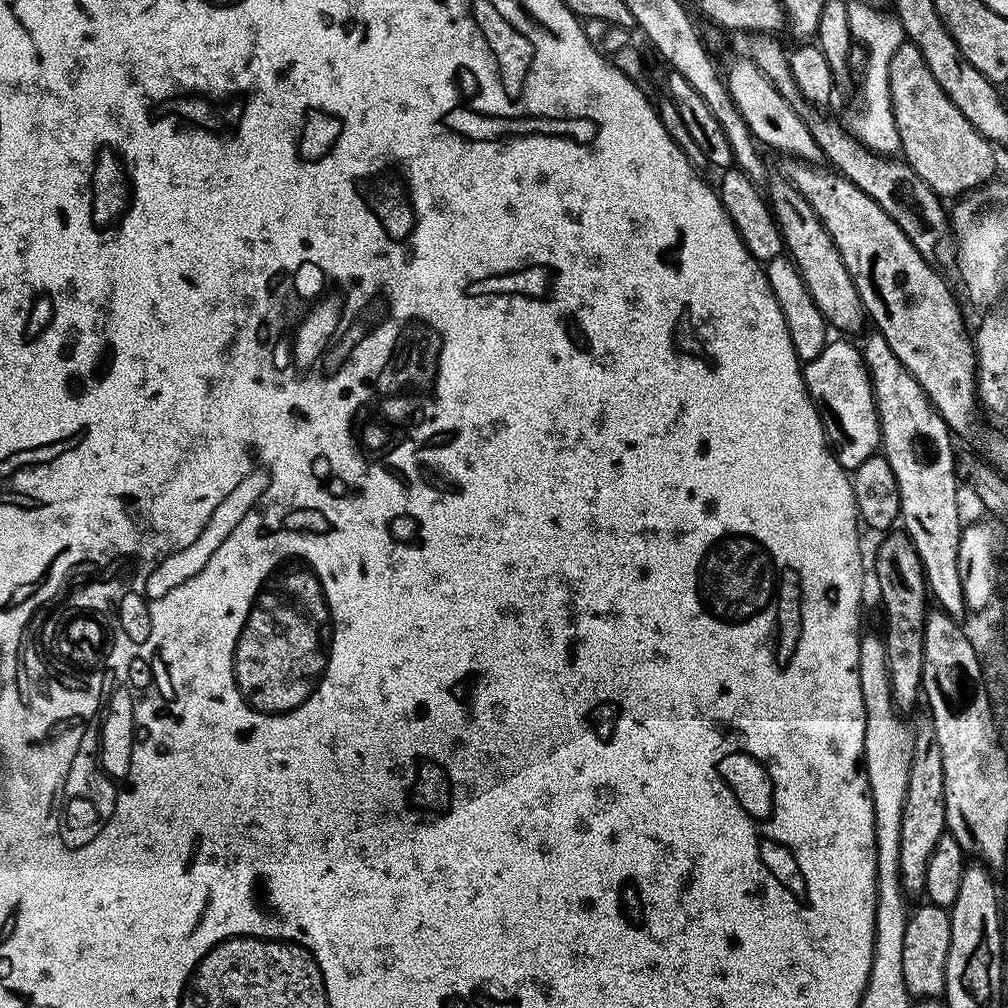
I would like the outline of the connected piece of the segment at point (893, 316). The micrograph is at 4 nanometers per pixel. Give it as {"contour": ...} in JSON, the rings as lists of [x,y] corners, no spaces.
{"contour":[[[788,158],[783,162],[785,163],[784,172],[782,172],[783,179],[789,180],[796,187],[798,194],[802,194],[802,198],[814,208],[814,214],[818,216],[822,222],[822,226],[826,226],[830,238],[834,238],[834,246],[838,246],[838,254],[842,254],[842,262],[846,262],[846,270],[850,270],[850,278],[858,290],[858,298],[862,298],[867,319],[871,323],[872,320],[876,323],[873,324],[875,331],[882,333],[886,338],[886,342],[890,342],[890,350],[894,350],[894,354],[898,354],[902,366],[906,366],[906,370],[910,370],[910,374],[916,379],[918,386],[922,386],[922,390],[928,395],[928,400],[936,408],[936,413],[946,422],[948,431],[957,437],[966,435],[975,426],[976,419],[982,416],[982,409],[978,403],[976,394],[976,349],[973,341],[970,339],[969,333],[968,336],[964,333],[964,320],[960,317],[960,308],[956,305],[956,300],[952,297],[952,292],[948,289],[947,282],[928,265],[929,261],[914,246],[914,242],[910,242],[910,238],[906,238],[906,234],[898,226],[898,222],[894,222],[894,218],[890,218],[890,214],[886,214],[886,210],[882,210],[882,206],[878,206],[878,202],[874,202],[874,198],[870,198],[862,190],[858,190],[858,186],[854,186],[854,182],[850,182],[835,170],[829,170],[824,166],[808,164],[805,160]]]}

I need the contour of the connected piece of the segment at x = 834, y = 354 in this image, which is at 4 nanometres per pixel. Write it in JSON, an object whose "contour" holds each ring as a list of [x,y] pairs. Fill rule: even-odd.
{"contour":[[[832,338],[818,358],[803,365],[804,385],[810,398],[820,411],[820,420],[828,443],[832,445],[838,462],[846,469],[862,466],[866,458],[881,451],[880,419],[876,399],[872,393],[872,380],[864,365],[864,353],[851,344],[848,338]],[[840,339],[840,340],[836,340]]]}

